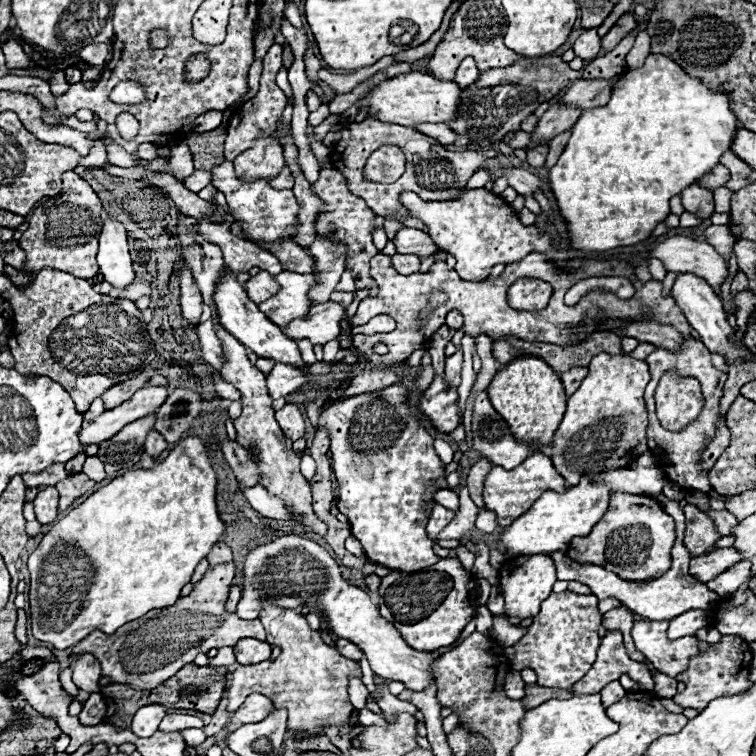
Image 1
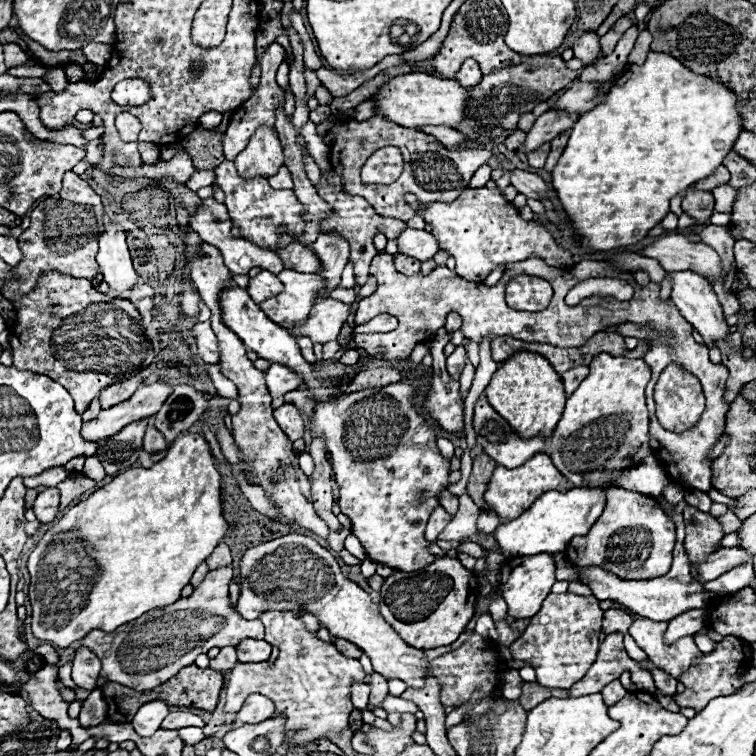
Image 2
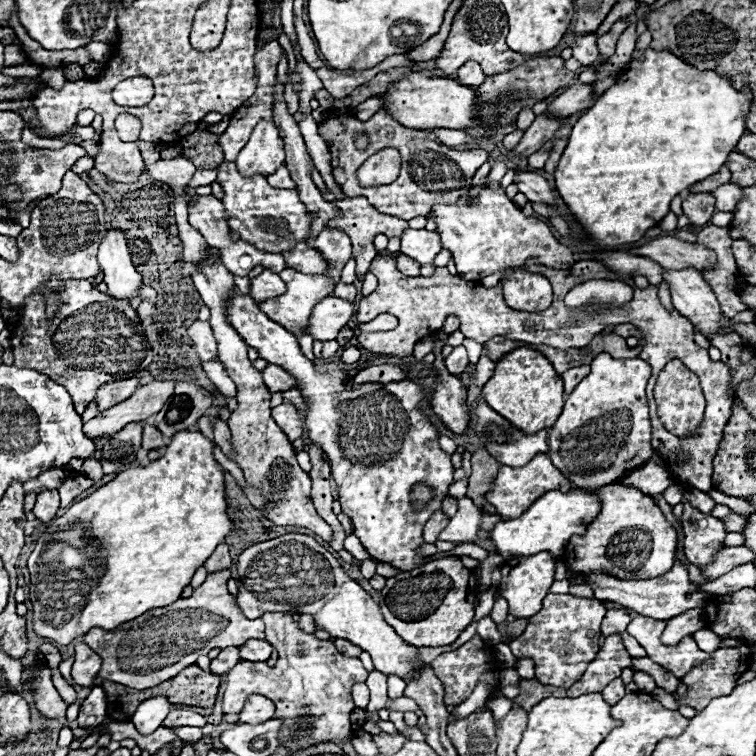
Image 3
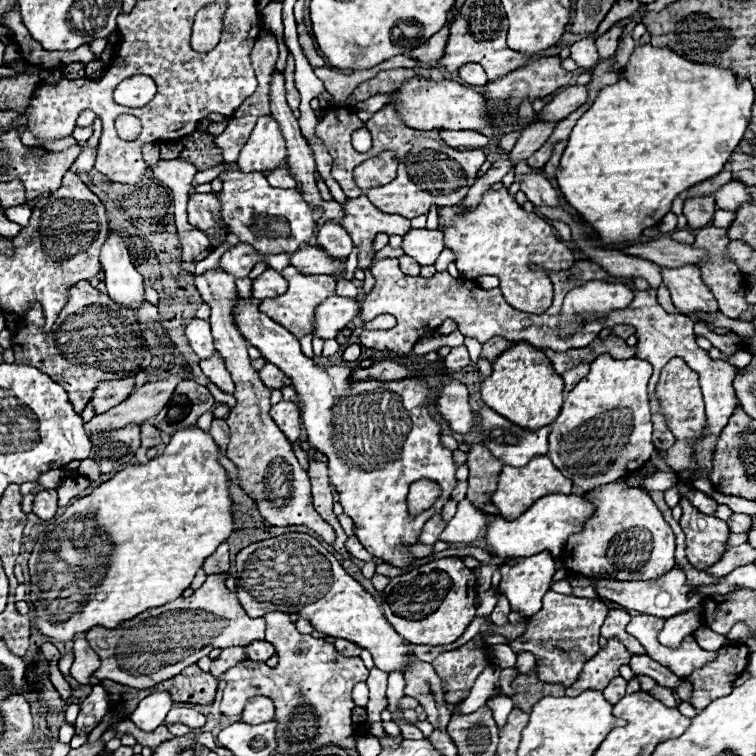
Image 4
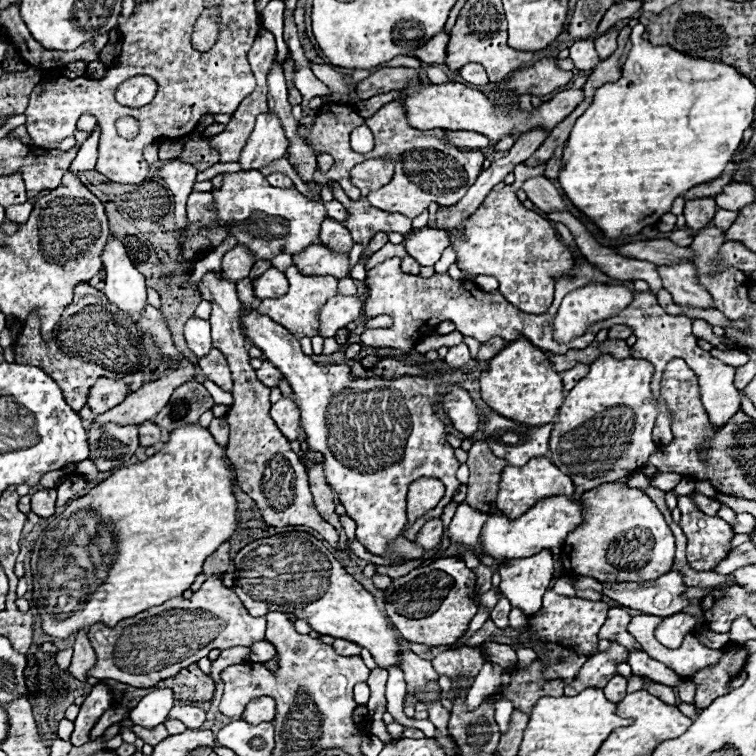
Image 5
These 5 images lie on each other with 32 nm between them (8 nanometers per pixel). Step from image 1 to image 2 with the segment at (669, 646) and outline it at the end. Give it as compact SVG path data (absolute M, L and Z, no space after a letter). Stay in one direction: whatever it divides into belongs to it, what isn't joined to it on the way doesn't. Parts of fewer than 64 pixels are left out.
M636 618L630 626L630 634L636 640L636 644L646 652L650 662L654 662L654 666L666 670L666 674L674 674L676 678L682 672L686 672L690 668L690 662L694 658L700 658L702 652L696 648L692 636L680 638L674 644L666 644L664 642L666 628L666 621Z

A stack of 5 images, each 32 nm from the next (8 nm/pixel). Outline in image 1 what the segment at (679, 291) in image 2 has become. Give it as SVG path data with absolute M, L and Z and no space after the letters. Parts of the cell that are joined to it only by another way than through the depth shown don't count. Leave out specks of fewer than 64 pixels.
M678 274L676 282L674 282L674 288L672 288L672 296L676 300L676 304L682 308L684 316L688 318L688 322L692 324L692 328L700 334L704 346L710 350L710 352L716 352L720 356L726 358L726 362L734 362L736 358L740 358L742 362L752 362L754 356L748 352L746 344L740 340L740 342L734 342L734 336L736 336L736 330L728 324L728 316L724 314L724 308L722 308L722 300L718 298L718 294L708 286L706 280L694 276L694 274Z

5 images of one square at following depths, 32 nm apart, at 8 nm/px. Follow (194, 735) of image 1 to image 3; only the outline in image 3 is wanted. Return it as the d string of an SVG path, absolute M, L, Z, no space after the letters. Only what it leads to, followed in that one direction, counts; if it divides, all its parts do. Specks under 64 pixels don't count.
M182 726L182 728L174 728L174 732L176 732L178 738L184 740L186 744L196 744L196 742L204 736L200 728L186 728L186 726Z

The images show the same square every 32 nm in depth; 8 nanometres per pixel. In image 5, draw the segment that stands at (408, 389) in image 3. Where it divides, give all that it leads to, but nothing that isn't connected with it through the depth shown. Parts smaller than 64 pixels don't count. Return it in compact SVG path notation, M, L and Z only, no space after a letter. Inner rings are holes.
M244 308L240 310L240 328L246 334L246 338L262 350L264 358L272 362L284 378L290 382L294 390L296 404L300 408L300 422L306 432L306 442L310 450L324 454L324 474L328 484L338 492L338 500L344 506L346 514L356 522L356 538L366 546L368 552L390 558L398 566L404 564L408 558L396 556L388 552L388 546L398 538L404 536L406 540L414 542L418 530L428 522L430 518L438 518L442 514L442 508L452 500L454 490L460 486L456 480L456 470L458 470L458 460L454 458L454 450L444 444L444 424L438 416L436 404L442 396L444 386L430 378L418 378L418 376L402 376L394 380L378 378L374 374L368 374L366 378L352 378L352 372L348 366L342 364L332 364L332 366L318 366L314 360L300 350L300 342L280 324L272 322L268 316L262 316L256 312L256 308ZM418 478L438 478L446 492L442 500L420 516L414 524L408 524L406 516L406 494L408 486L418 480Z

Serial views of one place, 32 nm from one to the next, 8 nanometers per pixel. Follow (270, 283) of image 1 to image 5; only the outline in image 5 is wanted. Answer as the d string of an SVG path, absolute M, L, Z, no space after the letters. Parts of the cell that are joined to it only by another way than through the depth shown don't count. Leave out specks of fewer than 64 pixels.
M276 268L266 270L260 278L254 280L254 296L258 300L278 298L278 296L286 294L286 290L288 290L288 280L286 280L284 272L280 272Z

